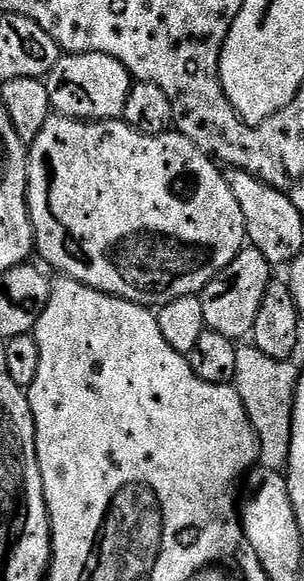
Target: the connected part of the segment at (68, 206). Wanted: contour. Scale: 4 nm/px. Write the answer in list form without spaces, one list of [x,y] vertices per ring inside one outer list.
[[[50,116],[47,124],[43,124],[43,132],[35,136],[28,151],[27,204],[33,225],[35,250],[38,255],[42,254],[45,257],[44,265],[54,266],[58,275],[74,278],[99,292],[114,294],[140,306],[160,308],[166,306],[171,300],[200,295],[207,283],[219,272],[223,272],[223,268],[227,268],[227,264],[231,264],[231,260],[235,260],[235,256],[239,256],[239,252],[247,245],[243,211],[239,208],[231,188],[227,188],[222,167],[195,144],[191,144],[187,136],[176,132],[144,134],[131,128],[123,120],[86,122],[75,118]]]

